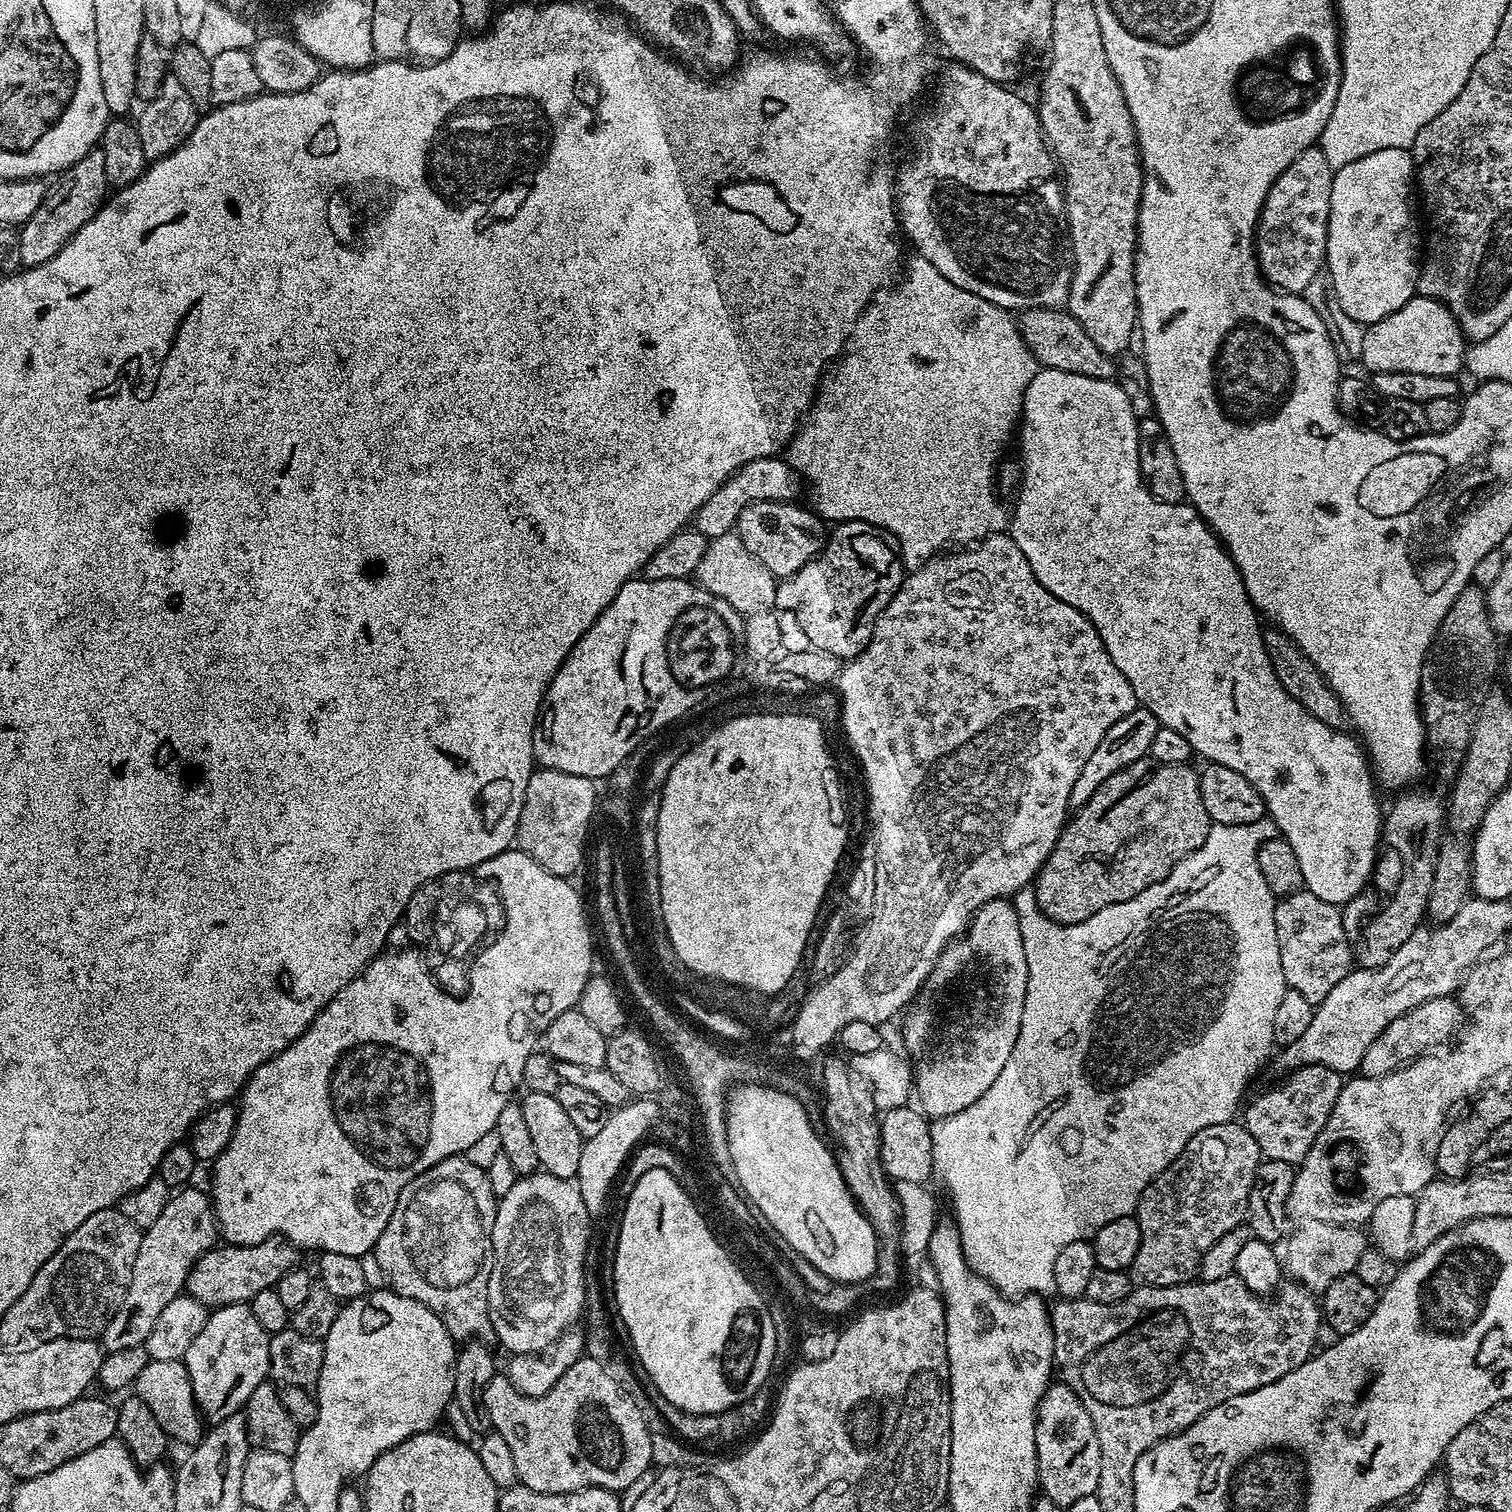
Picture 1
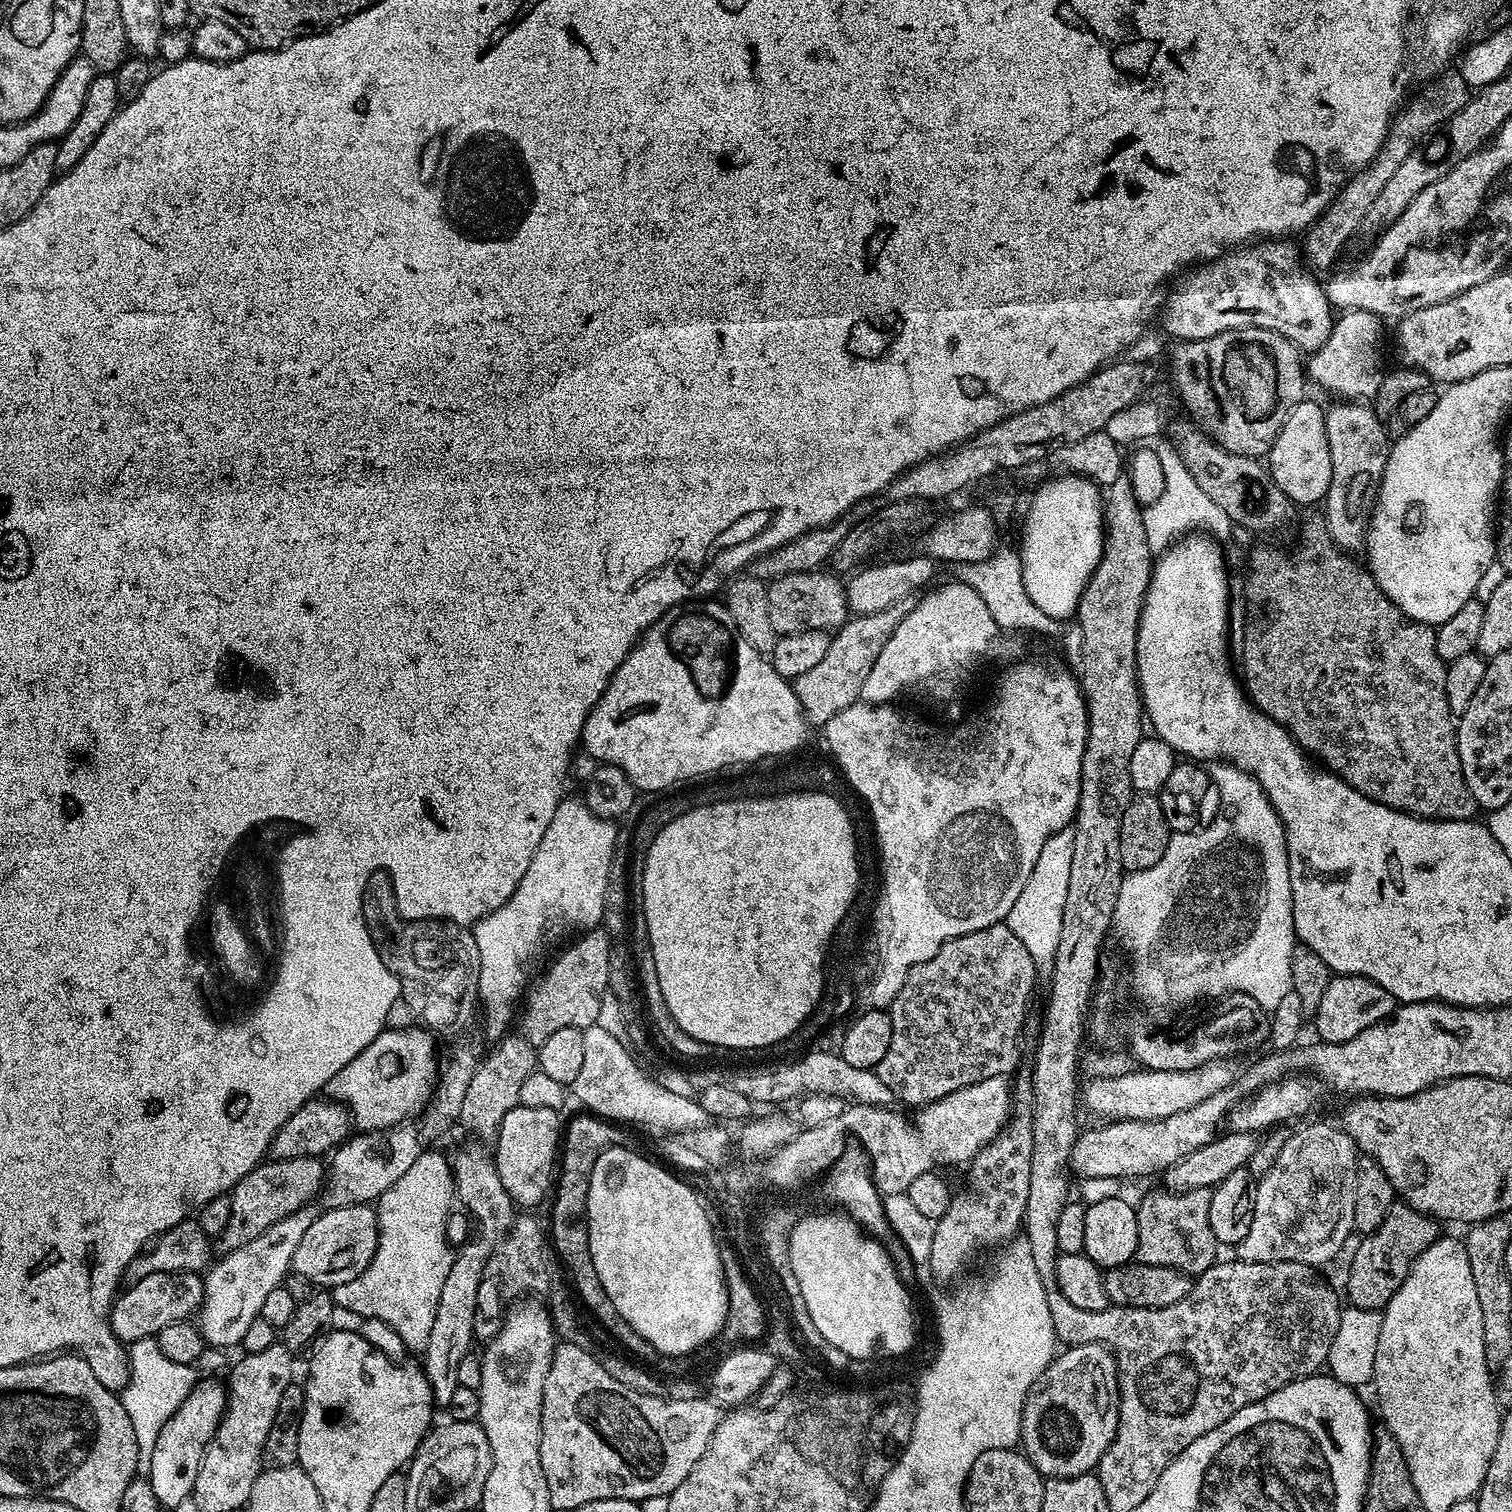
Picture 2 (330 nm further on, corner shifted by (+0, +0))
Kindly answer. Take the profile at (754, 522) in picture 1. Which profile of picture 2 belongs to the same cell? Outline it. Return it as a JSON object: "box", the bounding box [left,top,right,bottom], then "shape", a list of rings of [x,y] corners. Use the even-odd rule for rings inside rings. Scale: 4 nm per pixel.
{"box":[768,571,850,637],"shape":[[[824,571],[786,574],[768,584],[770,626],[774,626],[777,637],[793,636],[796,632],[831,633],[847,625],[850,613],[845,581],[831,571]]]}

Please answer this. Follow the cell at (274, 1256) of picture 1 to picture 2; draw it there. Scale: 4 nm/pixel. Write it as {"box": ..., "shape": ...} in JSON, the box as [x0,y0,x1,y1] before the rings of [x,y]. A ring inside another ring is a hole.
{"box":[291,1204,380,1290],"shape":[[[355,1204],[321,1211],[319,1218],[306,1230],[298,1250],[294,1250],[291,1271],[310,1278],[314,1286],[333,1290],[358,1278],[376,1253],[380,1227],[376,1221],[376,1210],[372,1204]]]}

